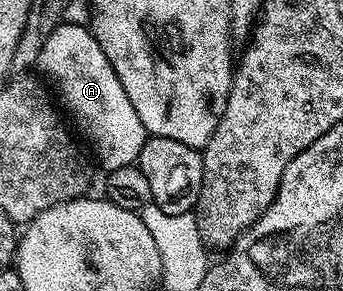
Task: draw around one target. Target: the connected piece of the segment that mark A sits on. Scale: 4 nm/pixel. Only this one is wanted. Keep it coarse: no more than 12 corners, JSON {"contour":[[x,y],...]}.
{"contour":[[59,23],[36,67],[103,172],[148,132],[89,26]]}

